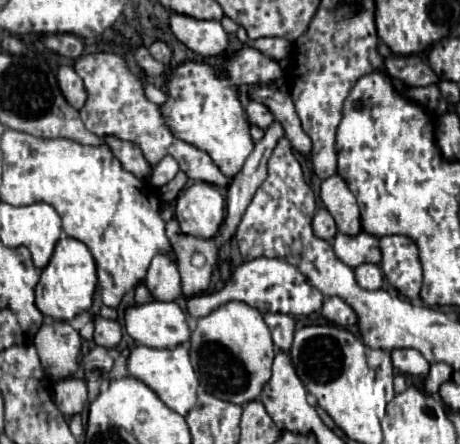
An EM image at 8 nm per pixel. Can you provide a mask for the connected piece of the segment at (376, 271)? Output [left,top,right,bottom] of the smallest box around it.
[354,263,384,289]

